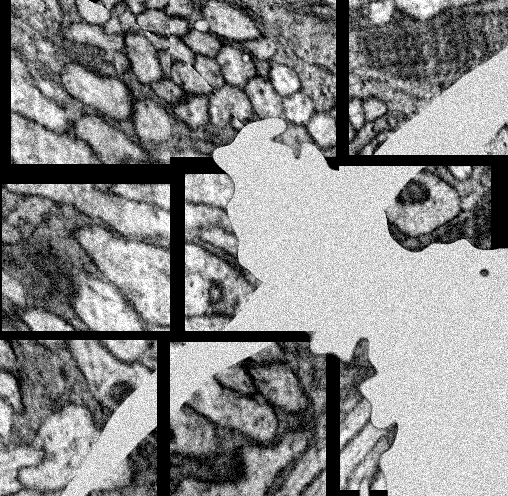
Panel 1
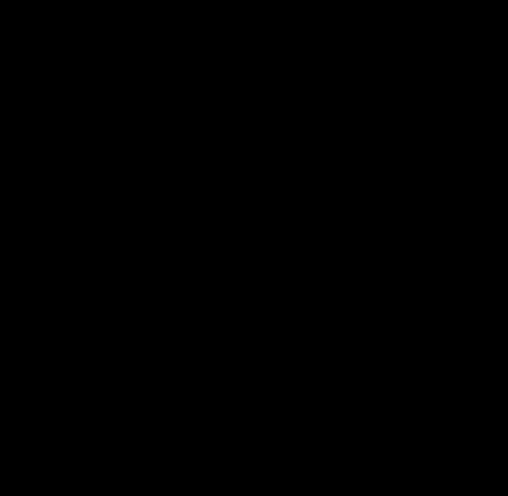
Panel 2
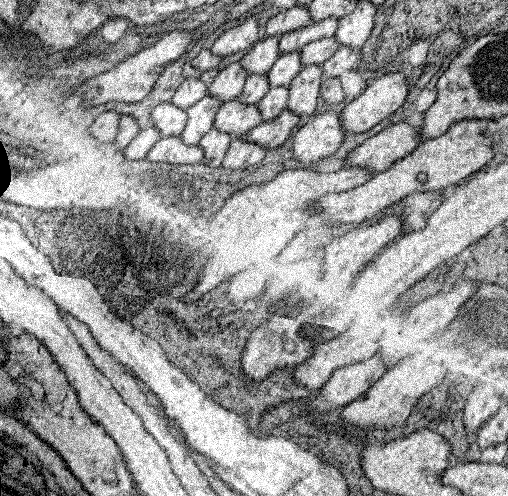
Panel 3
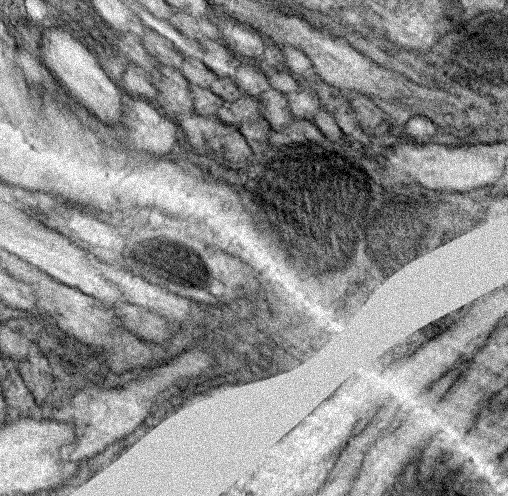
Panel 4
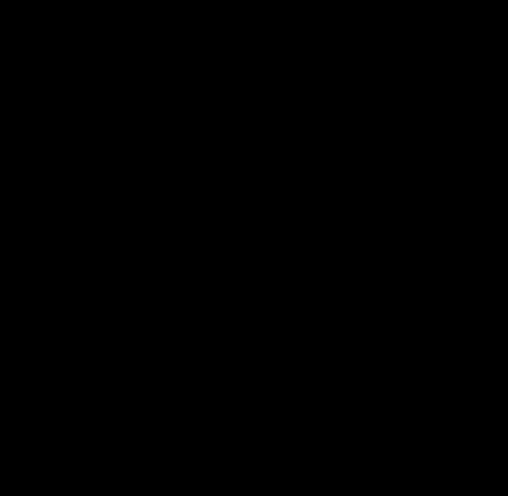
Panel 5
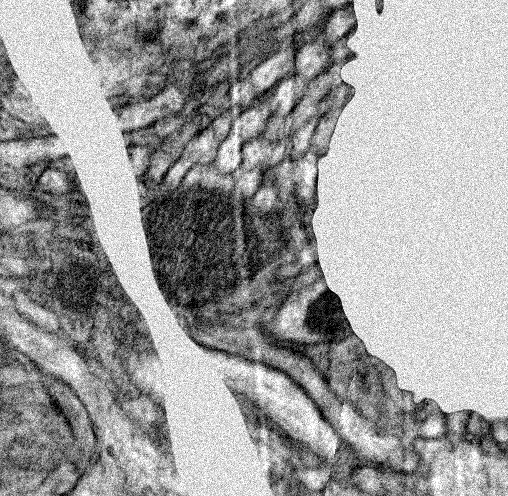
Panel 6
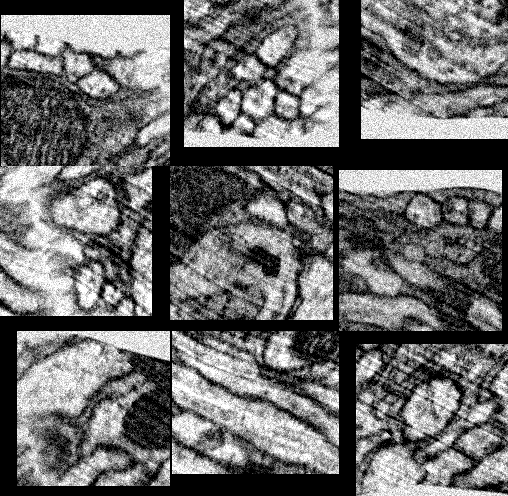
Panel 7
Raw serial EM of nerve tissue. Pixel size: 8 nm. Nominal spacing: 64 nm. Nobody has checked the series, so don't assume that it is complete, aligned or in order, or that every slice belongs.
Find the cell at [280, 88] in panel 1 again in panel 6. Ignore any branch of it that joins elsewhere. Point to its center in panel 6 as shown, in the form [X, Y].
[223, 125]

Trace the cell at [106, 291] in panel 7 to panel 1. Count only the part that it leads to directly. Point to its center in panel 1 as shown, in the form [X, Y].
[0, 382]

